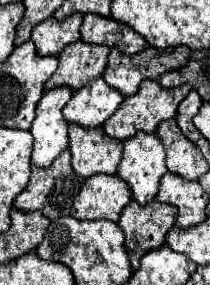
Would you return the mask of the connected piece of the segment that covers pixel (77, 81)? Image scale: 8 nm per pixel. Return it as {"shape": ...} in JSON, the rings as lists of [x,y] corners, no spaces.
{"shape":[[[74,42],[66,46],[60,54],[60,66],[52,74],[52,78],[44,84],[44,90],[52,90],[58,86],[68,86],[70,90],[80,90],[88,82],[102,76],[106,68],[106,46],[88,46],[86,42]]]}

